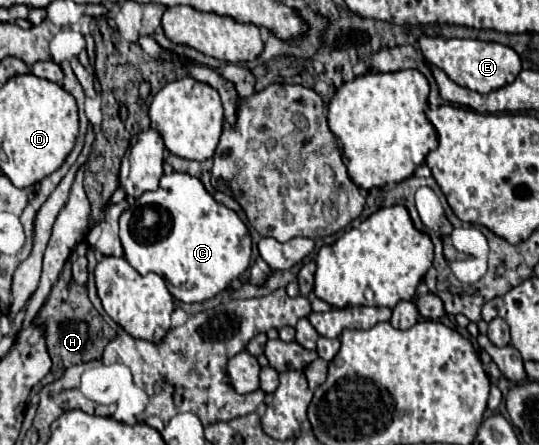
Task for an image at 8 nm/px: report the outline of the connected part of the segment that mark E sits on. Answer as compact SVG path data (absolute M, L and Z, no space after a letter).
M421 36L419 48L429 64L439 66L445 74L459 86L469 90L487 94L497 90L517 78L521 72L521 60L517 52L509 46L497 42L483 42L483 40L469 40L469 38L441 38L441 36Z

